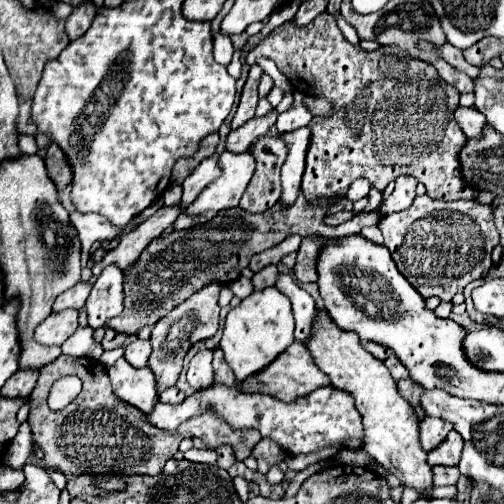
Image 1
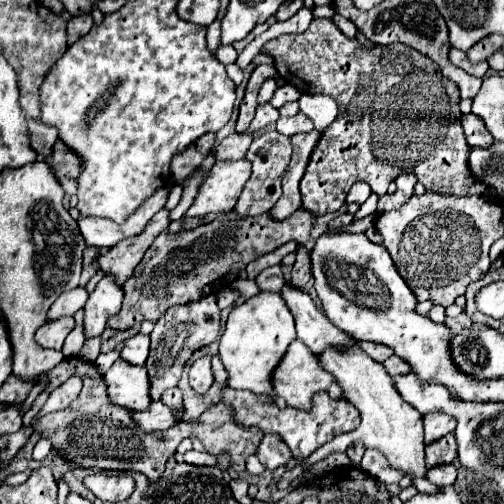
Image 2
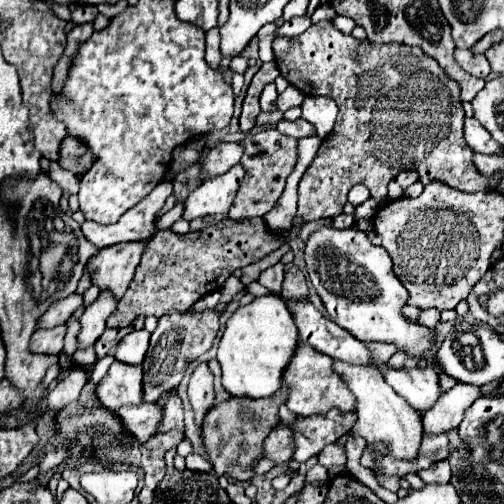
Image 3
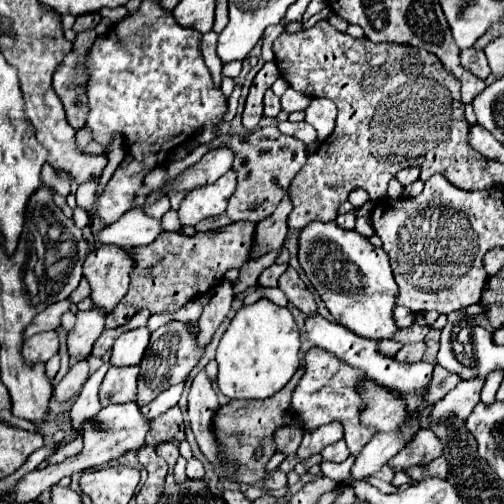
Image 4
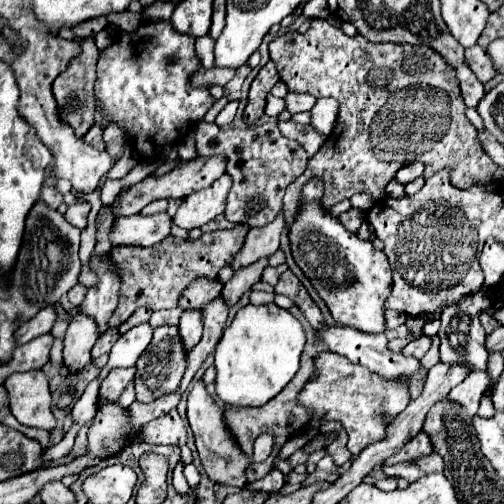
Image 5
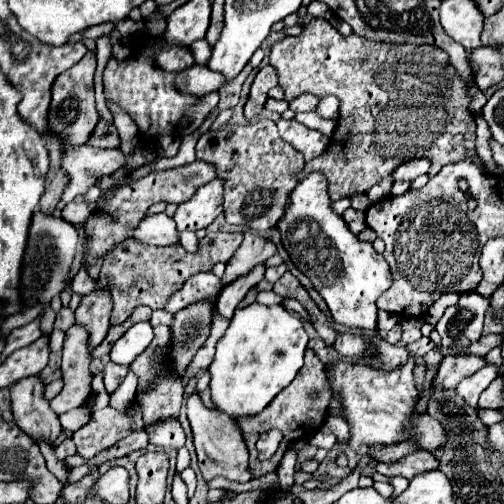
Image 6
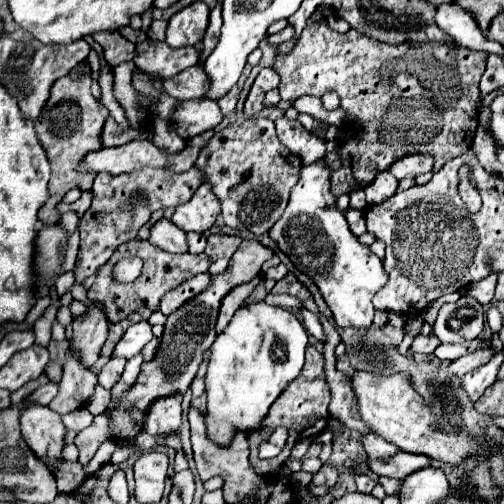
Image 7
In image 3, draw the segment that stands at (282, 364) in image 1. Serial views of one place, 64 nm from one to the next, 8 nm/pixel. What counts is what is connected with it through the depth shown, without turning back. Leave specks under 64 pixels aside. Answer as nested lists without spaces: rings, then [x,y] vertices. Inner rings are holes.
[[[300,344],[296,348],[296,356],[292,356],[292,364],[288,366],[288,376],[284,376],[284,384],[290,386],[290,398],[286,402],[288,410],[300,416],[326,416],[332,408],[338,408],[340,414],[356,412],[356,398],[348,390],[342,376],[334,370],[332,358],[314,350],[308,344]]]

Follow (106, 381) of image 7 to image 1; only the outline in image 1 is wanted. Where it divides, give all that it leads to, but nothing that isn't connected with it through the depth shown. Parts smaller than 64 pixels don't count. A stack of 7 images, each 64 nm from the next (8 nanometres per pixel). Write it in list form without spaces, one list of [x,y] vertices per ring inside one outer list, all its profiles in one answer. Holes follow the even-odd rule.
[[[124,357],[118,358],[116,364],[108,370],[114,394],[126,404],[136,406],[144,414],[152,412],[152,404],[156,404],[156,380],[148,366],[132,368]]]

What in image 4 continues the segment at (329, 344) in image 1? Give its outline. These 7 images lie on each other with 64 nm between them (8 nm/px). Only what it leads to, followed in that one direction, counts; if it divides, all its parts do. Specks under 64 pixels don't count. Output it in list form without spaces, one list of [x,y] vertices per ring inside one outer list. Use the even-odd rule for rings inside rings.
[[[370,380],[360,392],[366,402],[362,412],[364,424],[374,426],[378,432],[392,432],[392,428],[400,428],[400,420],[404,420],[406,412],[406,400],[392,396],[392,392]]]

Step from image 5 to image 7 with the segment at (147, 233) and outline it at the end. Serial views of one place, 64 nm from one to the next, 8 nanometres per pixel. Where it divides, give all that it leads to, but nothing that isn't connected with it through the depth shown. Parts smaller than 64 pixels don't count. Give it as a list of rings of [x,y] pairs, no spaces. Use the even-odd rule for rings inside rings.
[[[162,218],[156,224],[150,226],[150,238],[152,244],[160,246],[166,252],[188,252],[188,242],[186,242],[186,232],[178,226],[174,226],[170,220]]]

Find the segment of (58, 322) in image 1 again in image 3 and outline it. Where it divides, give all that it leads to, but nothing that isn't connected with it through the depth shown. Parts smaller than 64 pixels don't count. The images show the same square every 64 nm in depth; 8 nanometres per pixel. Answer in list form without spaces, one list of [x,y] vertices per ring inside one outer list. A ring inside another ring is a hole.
[[[56,326],[50,330],[36,330],[30,338],[28,350],[32,354],[60,354],[62,340],[66,334],[66,326]]]

